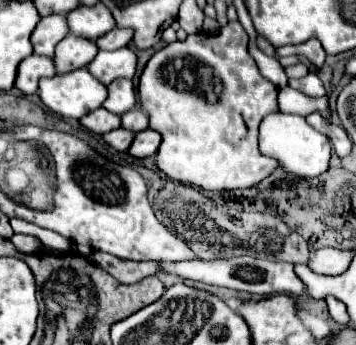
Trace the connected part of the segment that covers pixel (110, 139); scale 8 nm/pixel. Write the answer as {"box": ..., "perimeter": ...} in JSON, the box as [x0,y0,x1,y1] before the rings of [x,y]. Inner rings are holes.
{"box":[103,127,135,151],"perimeter":[[[119,127],[119,129],[113,129],[113,131],[105,133],[105,135],[103,135],[103,139],[105,139],[111,147],[115,147],[117,151],[125,151],[125,149],[129,149],[129,145],[133,143],[135,133],[133,133],[133,131],[129,131],[129,129]]]}

